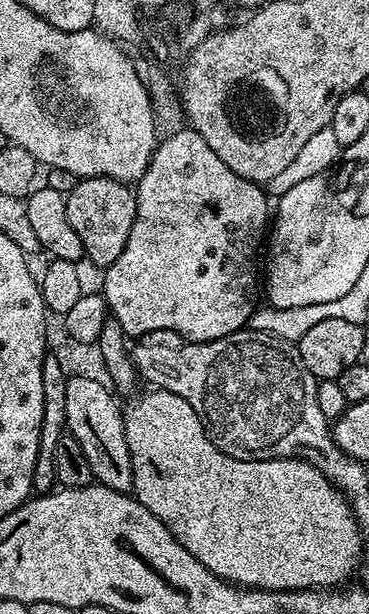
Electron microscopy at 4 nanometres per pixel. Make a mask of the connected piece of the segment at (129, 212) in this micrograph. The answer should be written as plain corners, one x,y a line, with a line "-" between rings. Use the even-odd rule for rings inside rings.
83,177
76,187
66,194
68,223
80,235
82,252
85,260
94,265
105,267
116,263
128,235
132,232
132,223
136,223
135,190
127,182
117,181
111,177

